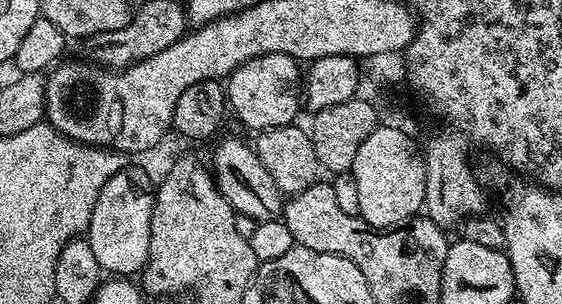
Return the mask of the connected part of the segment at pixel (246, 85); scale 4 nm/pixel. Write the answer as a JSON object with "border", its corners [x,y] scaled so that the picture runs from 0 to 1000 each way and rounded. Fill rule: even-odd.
{"border":[[[480,174],[438,201],[402,260],[402,339],[413,365],[448,428],[448,438],[479,431],[482,418],[511,418],[528,401],[527,375],[537,365],[537,220],[528,197],[502,174]]]}

